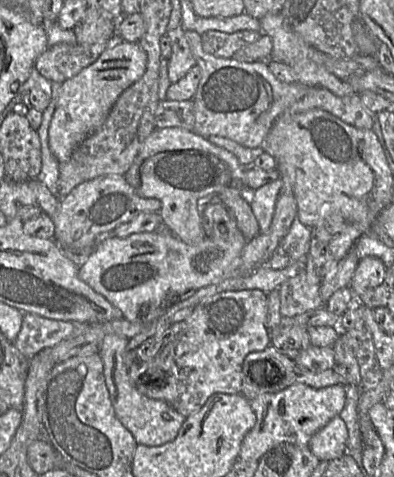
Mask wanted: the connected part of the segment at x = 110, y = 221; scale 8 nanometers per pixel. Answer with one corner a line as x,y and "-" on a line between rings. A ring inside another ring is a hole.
108,175
85,181
73,188
66,196
59,199
55,215
51,218
54,224
54,240
60,247
80,248
92,245
103,233
112,231
123,223
134,219
144,212
159,212
161,202
156,198
139,196
126,181
124,175

